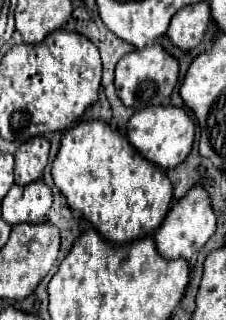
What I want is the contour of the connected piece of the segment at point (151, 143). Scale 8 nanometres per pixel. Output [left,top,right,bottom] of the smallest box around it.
[127,105,195,169]

